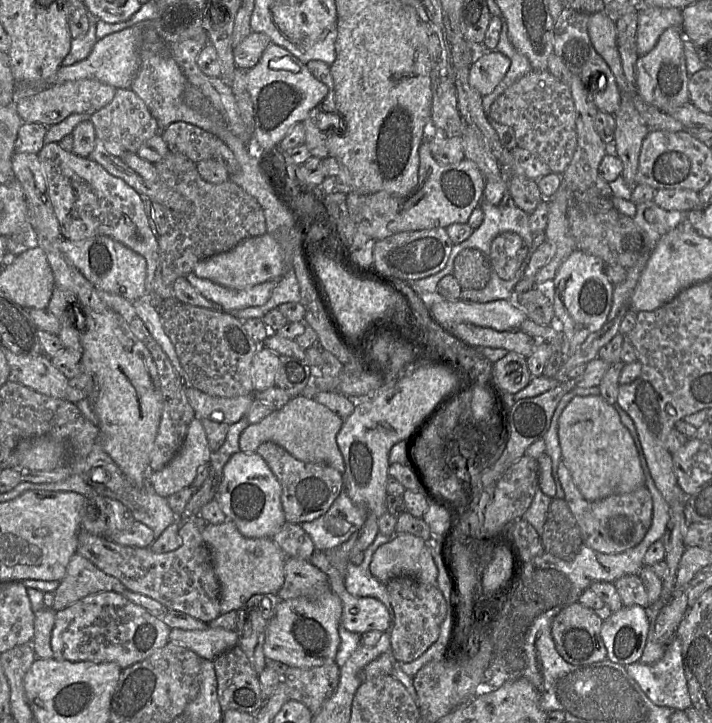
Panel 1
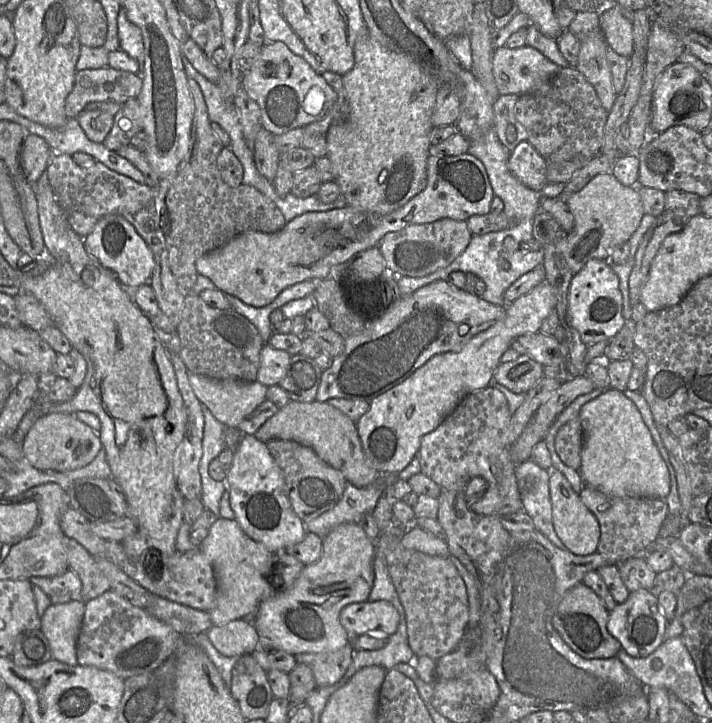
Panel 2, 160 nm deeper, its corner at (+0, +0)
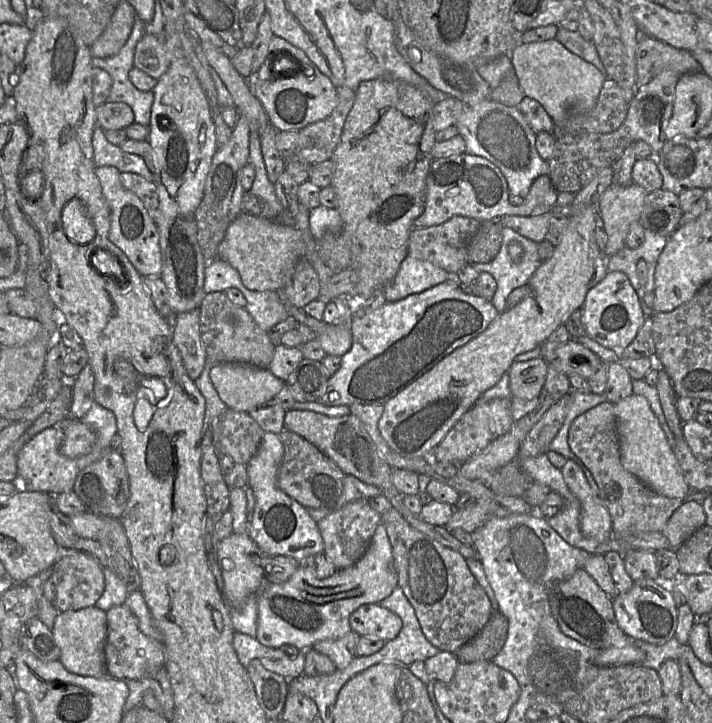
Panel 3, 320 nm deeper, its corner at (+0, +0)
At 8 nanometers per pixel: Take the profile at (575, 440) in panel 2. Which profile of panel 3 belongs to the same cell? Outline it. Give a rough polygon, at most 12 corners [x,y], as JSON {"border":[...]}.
{"border":[[612,402],[579,415],[568,444],[592,474],[621,554],[662,532],[684,500],[623,467]]}

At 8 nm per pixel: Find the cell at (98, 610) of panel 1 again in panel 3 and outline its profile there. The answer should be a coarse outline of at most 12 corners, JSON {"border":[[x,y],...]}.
{"border":[[121,604],[106,611],[106,674],[151,678],[164,645]]}

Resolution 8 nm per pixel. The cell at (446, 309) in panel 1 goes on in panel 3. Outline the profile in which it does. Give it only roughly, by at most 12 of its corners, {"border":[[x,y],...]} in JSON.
{"border":[[453,276],[360,301],[326,406],[384,405],[498,314]]}

